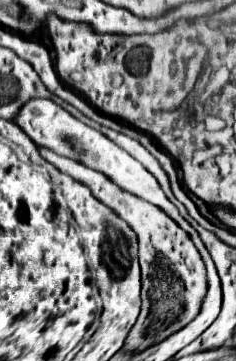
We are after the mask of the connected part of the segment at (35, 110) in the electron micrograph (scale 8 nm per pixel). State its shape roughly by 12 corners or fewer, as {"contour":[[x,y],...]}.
{"contour":[[33,98],[17,124],[35,144],[103,172],[159,206],[193,238],[217,294],[195,228],[133,156],[61,106]]}

